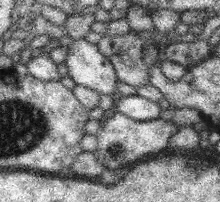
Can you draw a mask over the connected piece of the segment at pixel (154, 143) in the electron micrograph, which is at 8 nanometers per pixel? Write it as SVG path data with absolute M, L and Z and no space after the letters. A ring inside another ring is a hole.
M115 112L112 117L104 121L104 126L98 133L98 149L96 157L102 161L102 165L110 169L129 168L144 159L144 155L158 154L162 149L170 147L172 135L178 132L180 125L162 118L148 121L136 121L124 113Z

